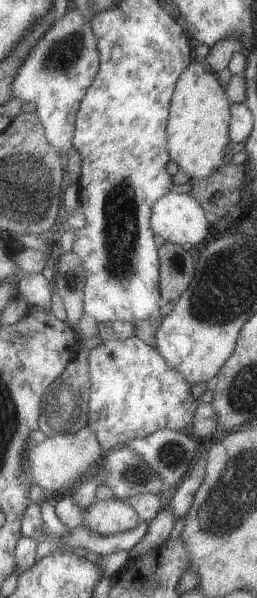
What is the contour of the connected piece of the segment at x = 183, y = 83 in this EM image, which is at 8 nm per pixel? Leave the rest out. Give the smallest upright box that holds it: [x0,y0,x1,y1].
[165,59,231,180]

